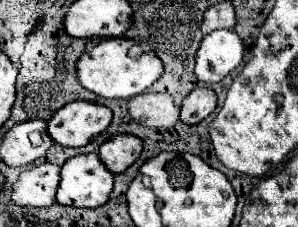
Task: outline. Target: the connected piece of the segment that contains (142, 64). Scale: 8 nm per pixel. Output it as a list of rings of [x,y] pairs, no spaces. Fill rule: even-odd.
[[[104,38],[100,40],[94,48],[86,50],[80,56],[80,64],[78,64],[78,80],[80,84],[104,98],[132,98],[136,94],[142,94],[144,90],[148,90],[164,72],[164,62],[152,52],[152,46],[148,42],[142,42],[144,54],[138,60],[132,60],[128,56],[128,48],[130,48],[128,38]]]

